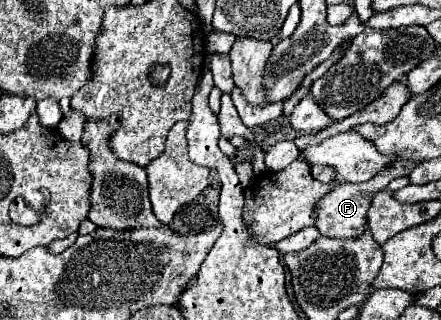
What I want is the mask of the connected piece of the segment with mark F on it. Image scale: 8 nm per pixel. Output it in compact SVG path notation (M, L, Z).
M396 160L388 168L380 170L380 174L376 174L376 178L370 178L368 182L336 186L336 190L328 192L322 198L322 202L318 202L318 206L316 206L316 210L318 210L318 222L316 222L318 230L328 238L342 238L342 240L360 238L368 230L368 208L372 204L372 196L378 190L384 190L384 186L388 186L388 182L392 182L394 178L408 176L410 170L416 168L418 164L420 164L420 160Z

